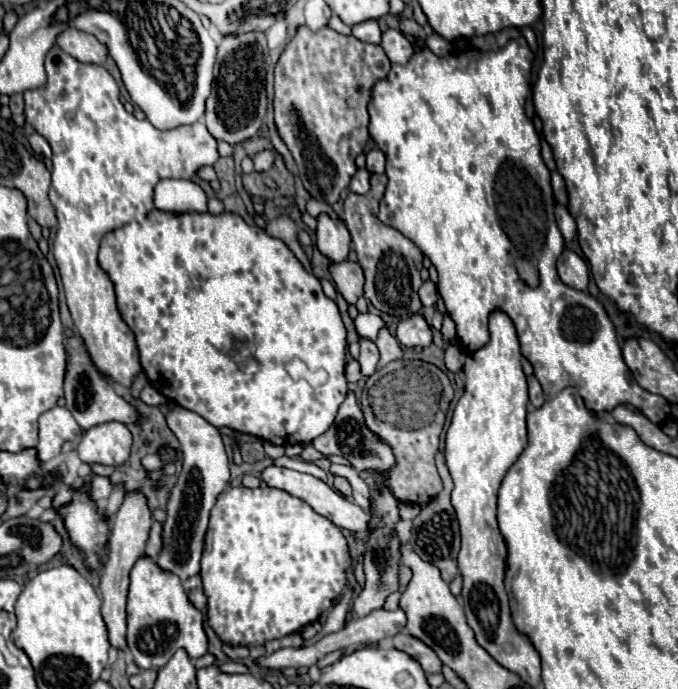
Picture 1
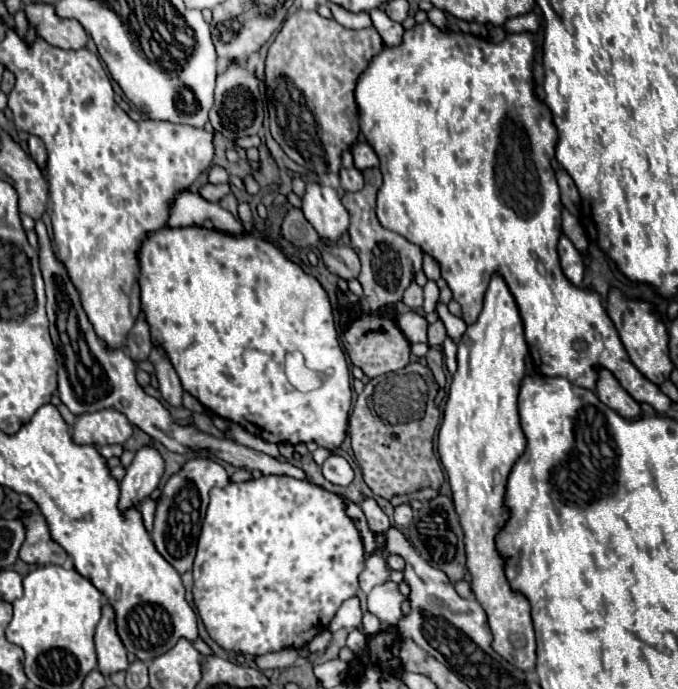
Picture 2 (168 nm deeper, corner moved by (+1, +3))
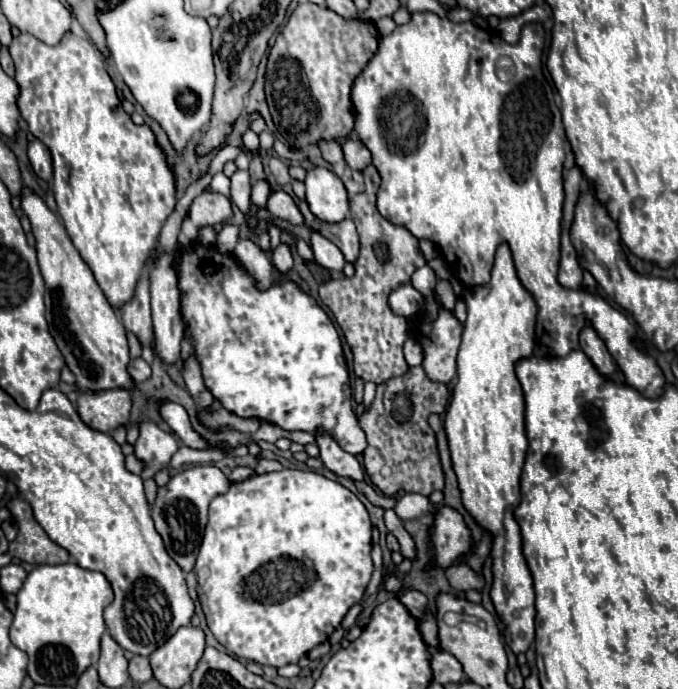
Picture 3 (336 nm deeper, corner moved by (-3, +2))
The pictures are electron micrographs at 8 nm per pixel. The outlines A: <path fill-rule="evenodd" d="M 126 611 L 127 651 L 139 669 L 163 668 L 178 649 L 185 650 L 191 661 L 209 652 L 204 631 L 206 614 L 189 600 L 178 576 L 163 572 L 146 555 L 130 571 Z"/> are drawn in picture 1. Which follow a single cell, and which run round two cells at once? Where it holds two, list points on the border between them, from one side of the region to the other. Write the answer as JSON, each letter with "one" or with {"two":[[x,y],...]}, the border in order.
{"A":"one"}

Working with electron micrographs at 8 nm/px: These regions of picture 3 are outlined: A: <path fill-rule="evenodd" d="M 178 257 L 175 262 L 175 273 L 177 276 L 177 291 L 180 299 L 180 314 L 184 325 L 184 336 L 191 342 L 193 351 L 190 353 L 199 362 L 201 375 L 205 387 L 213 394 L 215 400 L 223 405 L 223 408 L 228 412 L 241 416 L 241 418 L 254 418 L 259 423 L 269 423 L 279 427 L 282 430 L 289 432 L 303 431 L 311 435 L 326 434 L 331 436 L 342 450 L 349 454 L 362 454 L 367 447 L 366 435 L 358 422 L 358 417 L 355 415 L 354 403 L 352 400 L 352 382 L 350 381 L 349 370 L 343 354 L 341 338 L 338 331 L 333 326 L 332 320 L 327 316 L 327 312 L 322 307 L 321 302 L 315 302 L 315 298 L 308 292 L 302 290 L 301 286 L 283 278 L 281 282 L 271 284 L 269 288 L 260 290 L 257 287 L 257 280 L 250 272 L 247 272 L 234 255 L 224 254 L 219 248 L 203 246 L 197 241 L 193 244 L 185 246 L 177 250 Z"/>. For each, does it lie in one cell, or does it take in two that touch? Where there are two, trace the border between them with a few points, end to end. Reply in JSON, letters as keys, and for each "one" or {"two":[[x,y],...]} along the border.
{"A":"one"}

